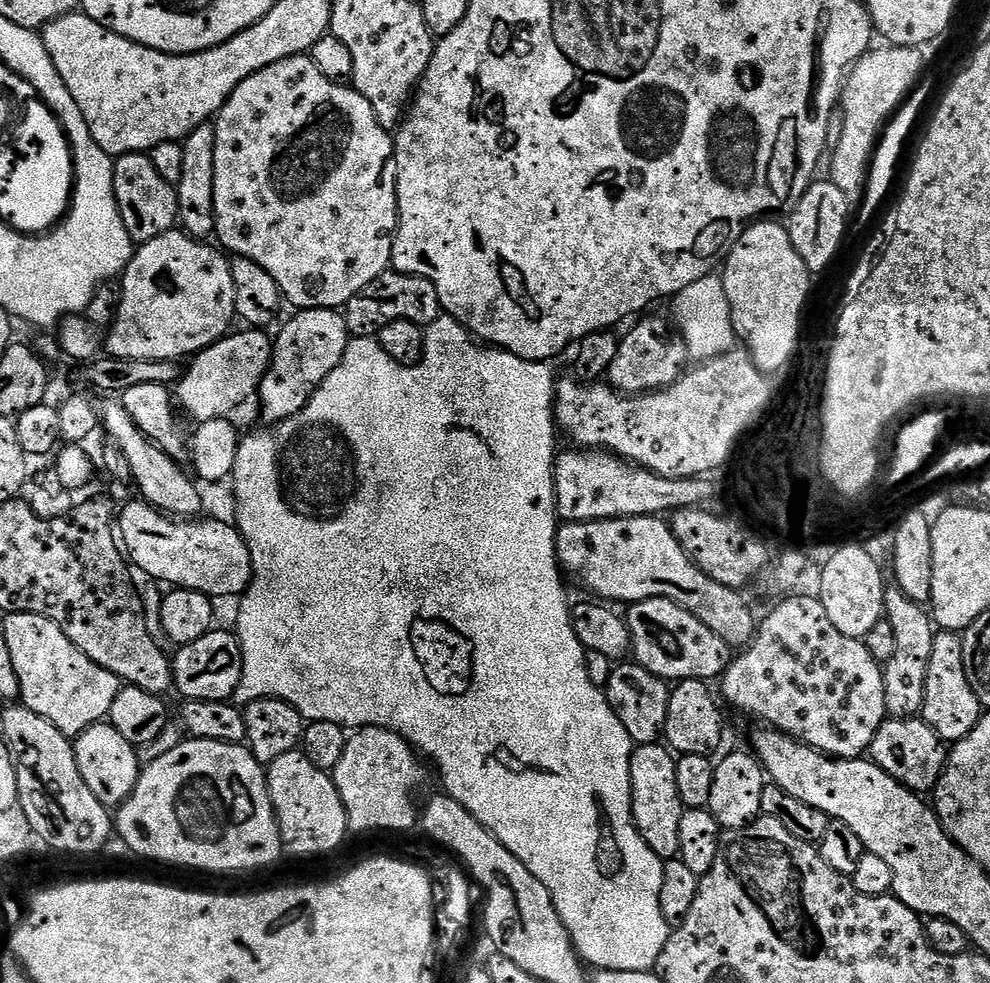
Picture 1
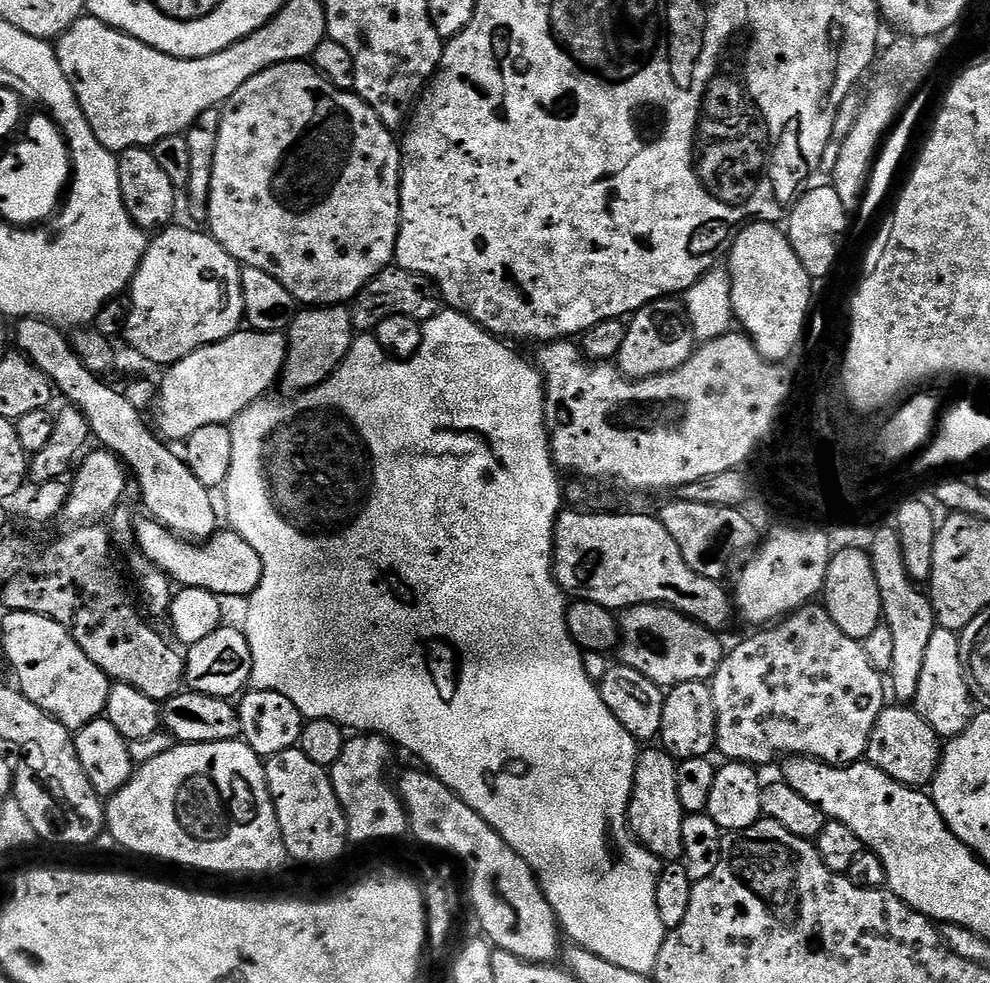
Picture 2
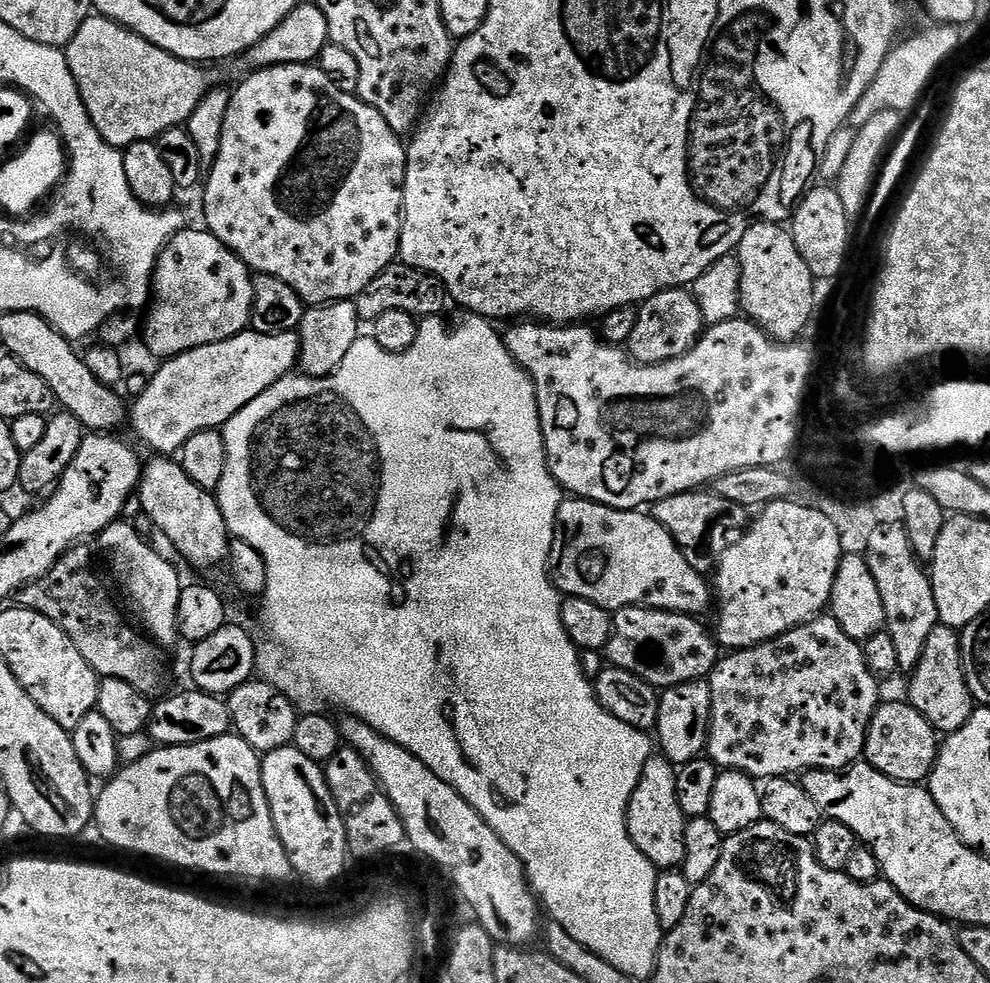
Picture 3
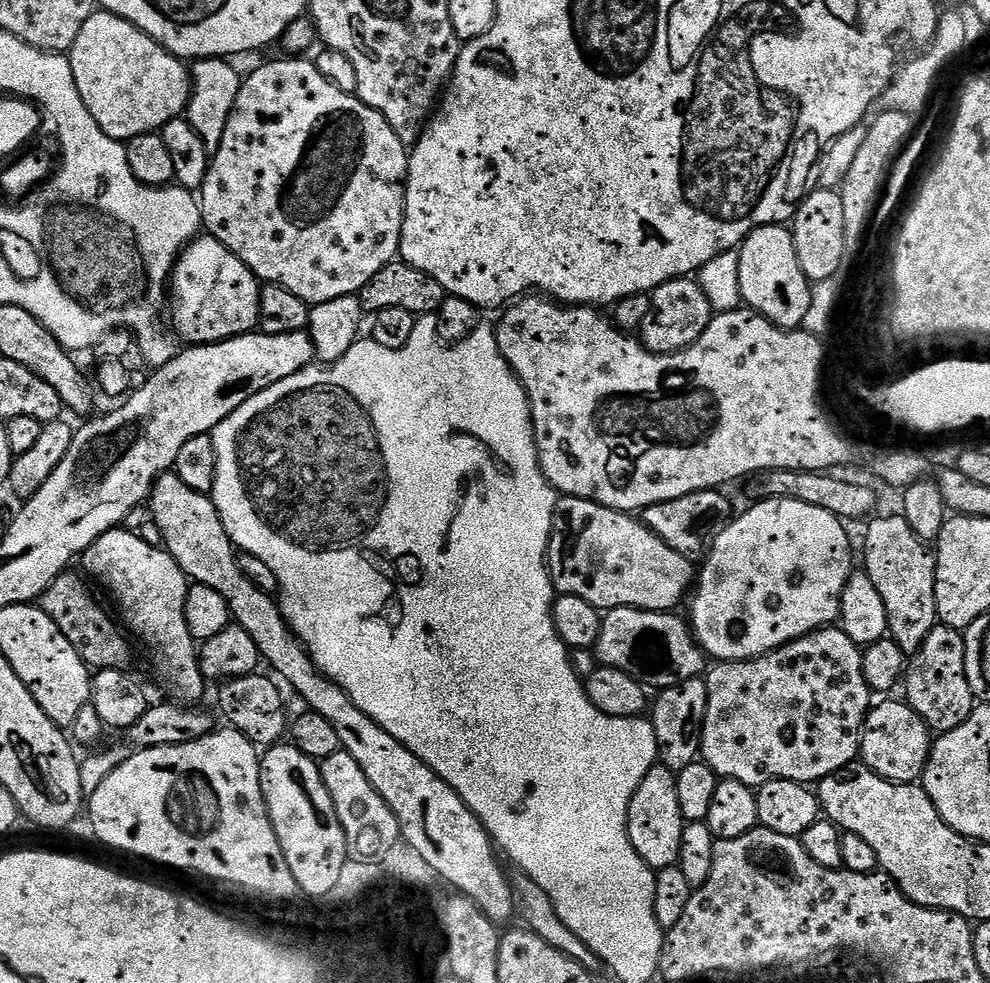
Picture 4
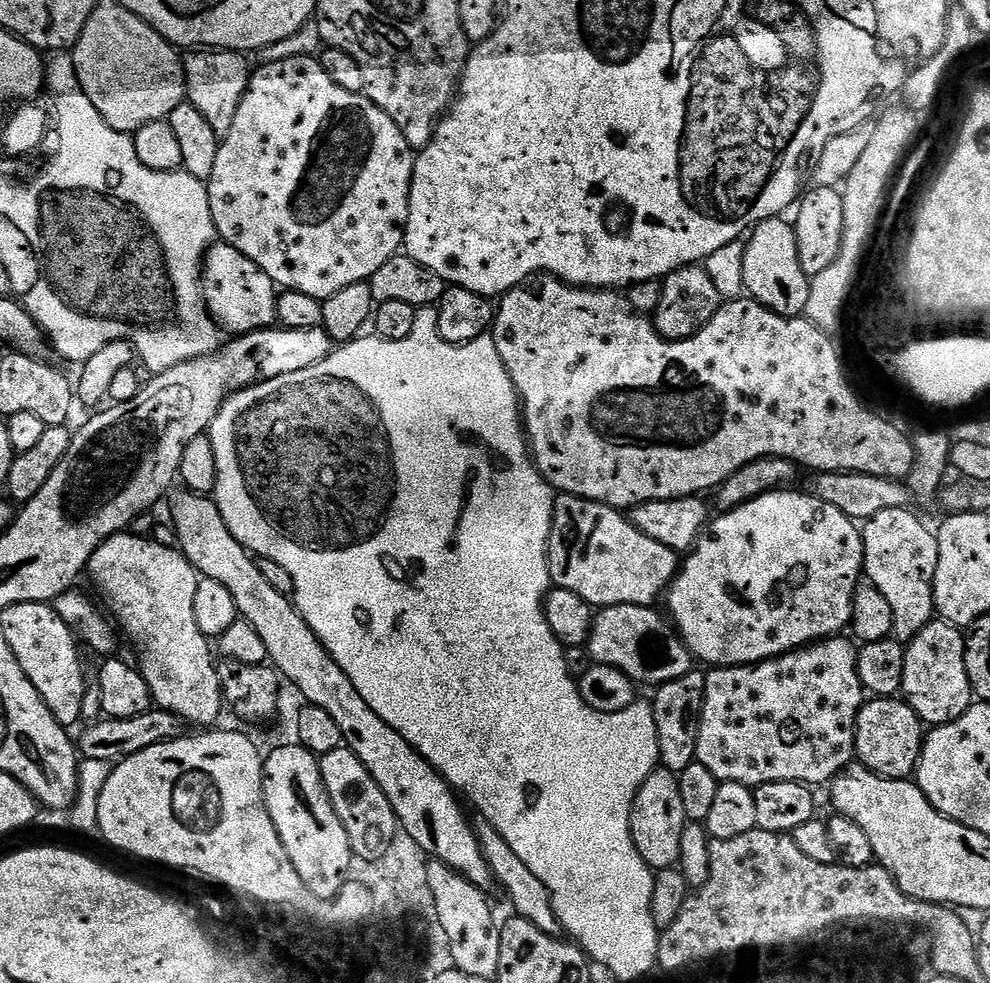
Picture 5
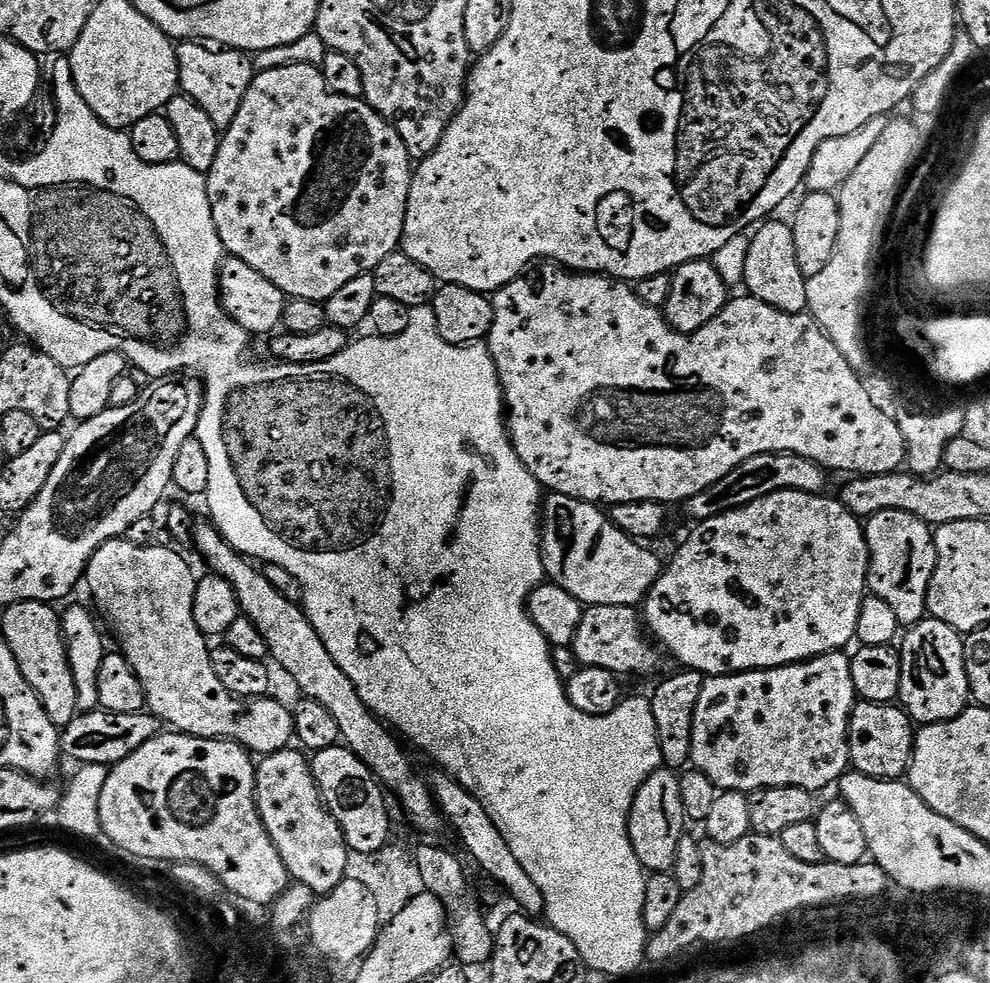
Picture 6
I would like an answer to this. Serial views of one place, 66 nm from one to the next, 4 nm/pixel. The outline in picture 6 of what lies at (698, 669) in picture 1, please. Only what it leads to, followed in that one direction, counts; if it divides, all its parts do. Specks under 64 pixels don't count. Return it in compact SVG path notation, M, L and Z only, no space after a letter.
M593 604L585 607L582 626L578 626L571 648L583 667L610 670L621 678L627 678L631 672L636 676L650 675L662 657L661 649L650 639L637 609L626 606Z

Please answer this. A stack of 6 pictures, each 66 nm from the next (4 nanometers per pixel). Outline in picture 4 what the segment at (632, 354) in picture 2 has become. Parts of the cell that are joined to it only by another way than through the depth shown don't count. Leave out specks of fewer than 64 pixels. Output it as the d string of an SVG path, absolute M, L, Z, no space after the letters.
M699 279L671 280L655 288L650 295L650 314L646 314L646 322L642 322L638 329L638 339L651 352L677 352L689 348L691 344L698 342L706 326L710 326L714 313L710 298L706 296L706 290L700 285Z

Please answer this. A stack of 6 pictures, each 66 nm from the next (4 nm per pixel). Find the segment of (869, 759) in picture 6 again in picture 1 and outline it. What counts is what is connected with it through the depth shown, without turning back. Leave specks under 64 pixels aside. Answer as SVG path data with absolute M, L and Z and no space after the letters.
M922 718L911 720L885 719L884 725L874 734L874 742L870 749L873 764L904 784L911 792L917 794L931 793L944 775L946 763L946 744L932 727Z

